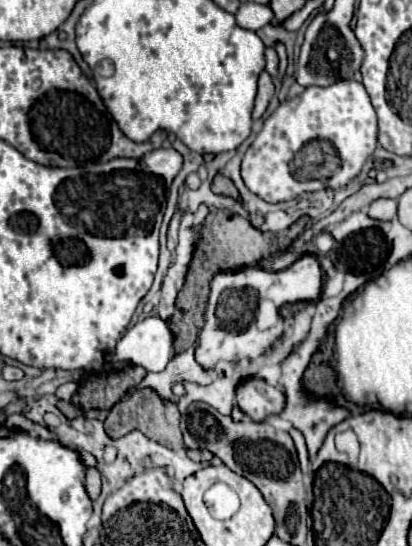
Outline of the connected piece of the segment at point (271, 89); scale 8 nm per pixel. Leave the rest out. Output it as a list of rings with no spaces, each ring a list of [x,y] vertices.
[[[263,71],[259,75],[259,93],[257,93],[257,99],[255,99],[253,119],[259,119],[265,113],[265,109],[267,109],[267,105],[269,105],[273,95],[275,95],[275,85],[271,81],[271,75],[267,71]]]

